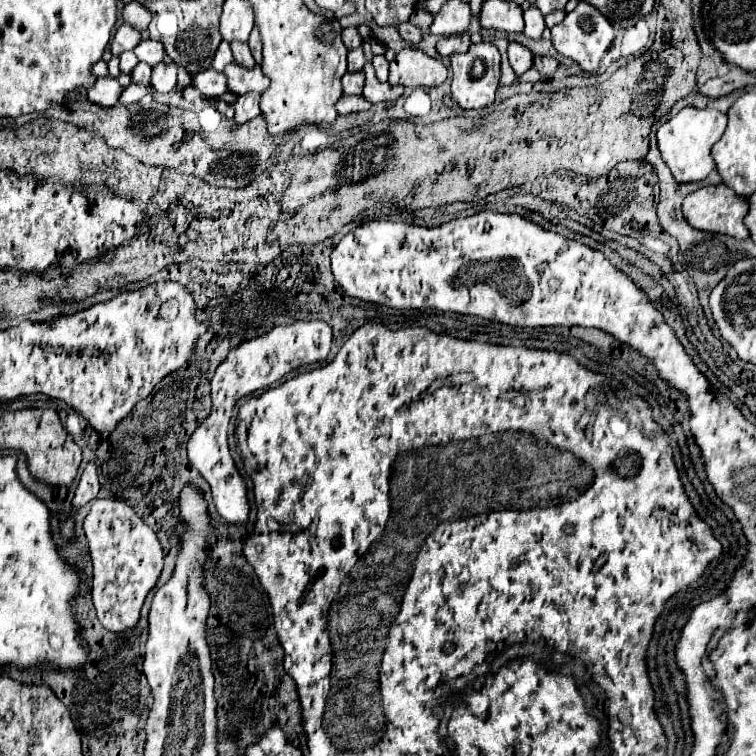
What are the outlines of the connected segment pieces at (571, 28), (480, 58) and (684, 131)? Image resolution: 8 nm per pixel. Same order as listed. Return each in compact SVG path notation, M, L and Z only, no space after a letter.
M579 3L571 13L565 15L565 19L561 23L557 23L555 27L551 27L551 41L553 41L553 49L561 55L561 57L569 57L575 63L579 63L579 67L593 75L605 55L605 51L611 47L615 39L615 31L611 27L611 23L591 5L587 3Z
M479 43L471 45L467 53L463 55L453 55L451 57L451 67L453 67L453 83L451 83L451 93L457 99L457 103L463 109L481 109L493 103L495 91L499 87L499 51L491 43Z
M685 107L675 117L665 121L657 131L657 143L663 161L671 169L675 181L679 183L699 183L707 179L707 175L715 169L715 159L711 155L711 147L725 133L727 115L717 109L695 109Z

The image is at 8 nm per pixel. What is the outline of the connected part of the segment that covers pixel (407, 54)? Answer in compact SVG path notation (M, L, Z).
M403 49L391 61L389 83L409 87L439 87L447 79L447 67L419 49Z

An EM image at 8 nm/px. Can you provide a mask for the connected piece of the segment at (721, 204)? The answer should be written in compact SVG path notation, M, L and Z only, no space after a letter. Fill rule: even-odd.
M715 185L715 187L701 187L693 193L689 193L683 201L683 213L689 221L691 227L701 229L701 231L709 231L709 233L723 233L723 235L731 235L735 239L747 239L749 237L749 229L745 227L743 219L747 215L747 199L735 195L727 185Z

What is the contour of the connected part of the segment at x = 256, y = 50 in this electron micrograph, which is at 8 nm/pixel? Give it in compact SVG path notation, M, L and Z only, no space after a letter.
M257 27L251 31L249 47L251 47L251 53L253 53L255 61L257 61L257 63L261 63L261 39L259 39L259 31L257 31Z

